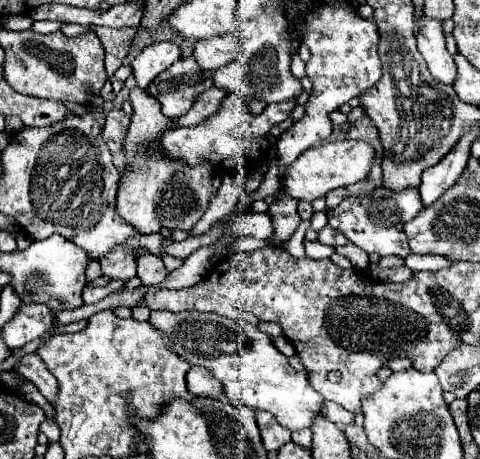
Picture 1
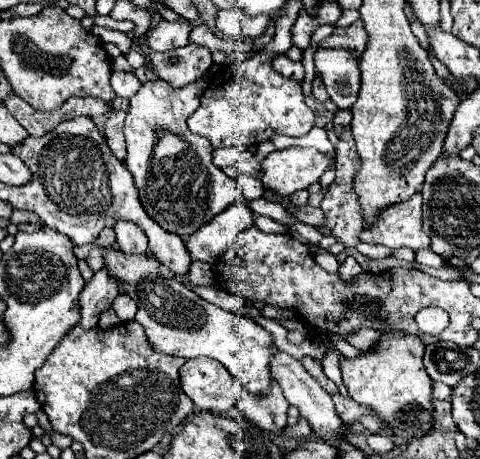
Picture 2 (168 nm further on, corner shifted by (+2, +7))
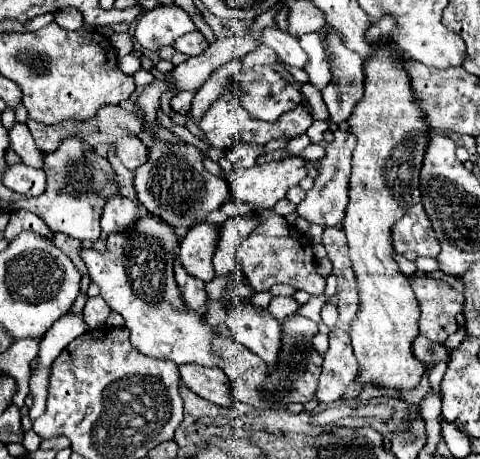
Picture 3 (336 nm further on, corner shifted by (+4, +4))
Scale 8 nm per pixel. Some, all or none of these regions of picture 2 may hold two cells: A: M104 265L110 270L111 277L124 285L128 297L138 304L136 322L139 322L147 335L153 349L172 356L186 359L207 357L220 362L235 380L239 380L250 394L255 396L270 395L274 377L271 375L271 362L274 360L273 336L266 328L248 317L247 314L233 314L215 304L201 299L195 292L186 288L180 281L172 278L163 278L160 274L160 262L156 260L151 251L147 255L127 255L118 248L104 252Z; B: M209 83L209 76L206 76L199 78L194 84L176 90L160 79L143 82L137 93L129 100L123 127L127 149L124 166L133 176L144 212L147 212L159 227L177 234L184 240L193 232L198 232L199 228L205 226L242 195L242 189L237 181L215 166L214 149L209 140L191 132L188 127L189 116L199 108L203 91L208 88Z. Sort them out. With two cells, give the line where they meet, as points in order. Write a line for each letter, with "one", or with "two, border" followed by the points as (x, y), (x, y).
A: one
B: one

